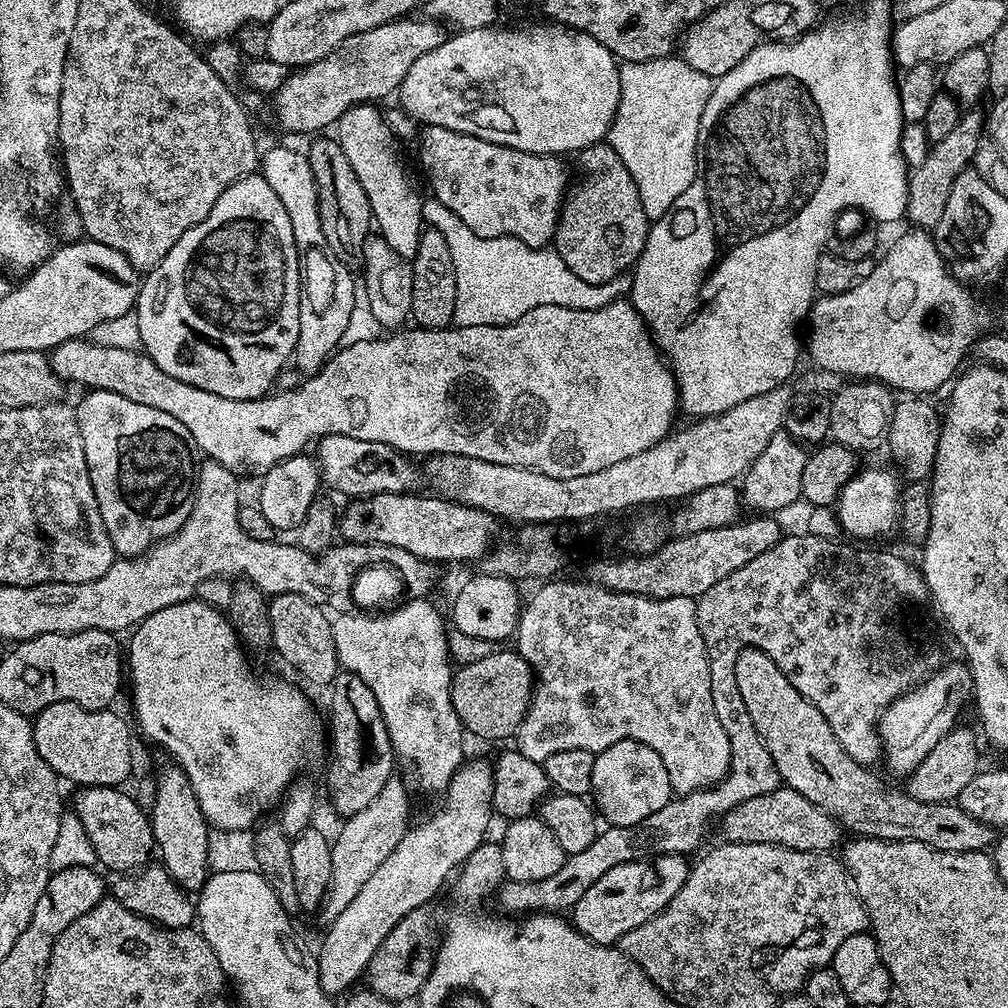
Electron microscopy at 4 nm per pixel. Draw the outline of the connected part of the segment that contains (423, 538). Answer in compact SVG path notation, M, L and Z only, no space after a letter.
M410 491L353 499L349 503L352 505L339 517L339 535L349 544L398 546L402 550L410 550L410 554L418 558L441 565L464 564L467 560L479 562L488 555L497 539L497 517L453 500L445 500L439 494L416 495L415 491Z

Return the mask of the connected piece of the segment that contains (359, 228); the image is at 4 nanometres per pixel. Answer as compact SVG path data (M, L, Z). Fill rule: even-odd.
M316 138L312 145L308 148L308 156L306 152L306 172L312 175L312 184L316 187L314 192L314 199L318 202L318 214L322 218L322 234L326 234L326 242L330 242L330 250L334 250L334 254L344 264L349 266L359 265L363 258L363 246L370 237L370 233L374 228L374 221L372 218L372 211L370 210L370 202L366 198L366 190L362 190L362 182L358 182L358 174L354 174L354 170L350 167L350 161L346 159L346 153L343 152L339 139L331 138L332 140L320 140L324 138Z

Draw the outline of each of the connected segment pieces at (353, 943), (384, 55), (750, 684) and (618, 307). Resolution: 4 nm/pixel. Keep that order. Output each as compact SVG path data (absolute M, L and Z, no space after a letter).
M472 760L460 765L457 772L452 775L446 791L443 793L444 808L440 808L433 814L429 820L424 820L421 824L413 823L409 827L407 834L394 846L394 851L386 857L386 862L370 874L370 878L358 890L358 895L352 899L350 906L338 914L328 925L328 933L324 936L324 945L321 946L320 952L316 956L316 965L318 966L318 978L322 990L329 996L339 997L339 992L347 993L353 987L352 983L356 979L363 977L368 969L370 958L382 946L382 938L402 922L410 910L431 905L432 899L440 892L440 887L449 880L450 877L478 850L478 846L485 843L488 827L494 821L494 809L492 807L492 795L494 794L494 778L492 777L492 764L484 760Z
M401 18L392 20L389 24L382 26L374 26L374 30L362 30L362 34L354 34L350 38L346 38L339 46L334 48L330 54L326 54L326 58L322 58L313 64L307 64L305 68L293 71L286 78L286 82L282 82L282 86L271 97L272 112L276 115L276 124L284 132L316 132L312 134L320 134L323 128L331 129L333 125L339 121L342 114L346 114L348 110L355 104L367 104L369 102L380 102L383 96L388 96L399 89L400 83L406 78L406 74L410 70L410 66L414 66L414 62L418 62L418 58L422 58L422 54L430 54L430 50L438 50L438 46L442 46L442 42L448 39L450 32L441 21L431 18L421 18L422 20L412 20L416 18Z
M743 648L732 667L732 683L738 703L746 717L747 723L758 730L760 740L766 746L770 758L774 758L774 766L778 770L781 781L787 787L798 790L802 798L810 798L818 810L830 814L840 824L841 829L852 831L856 838L869 840L905 840L906 842L922 842L934 850L943 852L983 852L994 844L994 830L986 822L978 822L978 818L970 818L959 803L935 804L934 802L918 802L918 798L908 795L907 791L891 788L883 784L872 773L871 767L854 762L850 754L842 750L838 738L834 738L834 730L830 730L830 722L822 718L822 710L814 706L778 670L778 666L760 648Z
M621 298L619 300L611 300L606 306L595 308L594 310L574 310L566 306L538 306L534 310L530 310L526 314L522 314L522 318L518 318L509 324L499 324L498 326L462 326L457 328L449 326L447 328L422 328L419 326L405 327L403 330L393 331L391 334L381 335L379 338L364 342L355 342L353 345L346 345L339 350L333 351L317 372L311 373L297 388L288 388L285 392L277 391L275 394L260 396L257 400L239 400L238 398L222 398L219 394L210 394L210 390L198 390L198 386L190 386L186 382L178 382L178 378L173 378L171 374L166 374L166 370L158 370L158 366L147 354L140 350L117 350L114 346L98 346L92 343L91 339L81 338L78 340L67 340L62 342L56 348L51 349L50 365L54 374L58 374L58 378L67 382L69 385L81 384L84 390L106 390L114 394L122 394L122 398L130 398L130 402L139 402L141 406L150 406L154 410L163 410L166 414L171 414L178 422L182 422L182 426L186 426L186 430L190 430L190 438L194 438L197 449L209 460L218 462L222 466L226 466L226 470L236 473L237 477L244 478L244 475L263 477L265 472L269 472L275 464L279 464L281 460L290 458L291 456L301 455L305 451L304 448L311 442L318 442L323 436L333 436L334 434L342 434L346 438L362 438L370 442L382 442L386 446L396 448L413 458L427 458L433 456L465 456L466 458L478 458L482 462L494 462L502 466L522 466L523 468L533 468L542 474L550 474L550 478L578 478L581 474L598 474L598 470L606 470L606 466L614 466L614 462L622 462L626 458L634 458L634 454L642 454L642 450L650 450L650 446L657 444L659 440L663 440L665 436L673 431L674 425L677 423L676 412L678 416L678 405L680 403L680 392L676 388L676 375L672 373L671 367L667 360L664 359L661 351L656 346L656 341L652 339L652 333L648 331L648 325L644 323L642 317L638 314L638 310L632 305L631 299Z

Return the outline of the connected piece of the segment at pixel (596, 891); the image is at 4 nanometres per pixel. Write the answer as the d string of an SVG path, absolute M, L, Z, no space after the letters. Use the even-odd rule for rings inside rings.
M662 854L661 856L651 856L645 860L635 860L626 862L622 866L614 866L614 870L606 870L582 898L570 909L571 923L575 924L576 929L586 938L590 938L595 944L615 945L634 926L642 926L650 918L654 918L658 913L670 903L674 894L682 890L690 871L690 860L688 856L678 854Z

